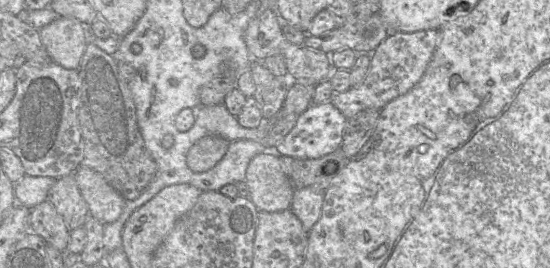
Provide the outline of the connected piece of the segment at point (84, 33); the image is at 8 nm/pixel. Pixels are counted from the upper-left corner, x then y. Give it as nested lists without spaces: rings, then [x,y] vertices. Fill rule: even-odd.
[[[58,17],[39,30],[42,44],[53,62],[78,70],[89,43],[89,26],[72,18]]]

